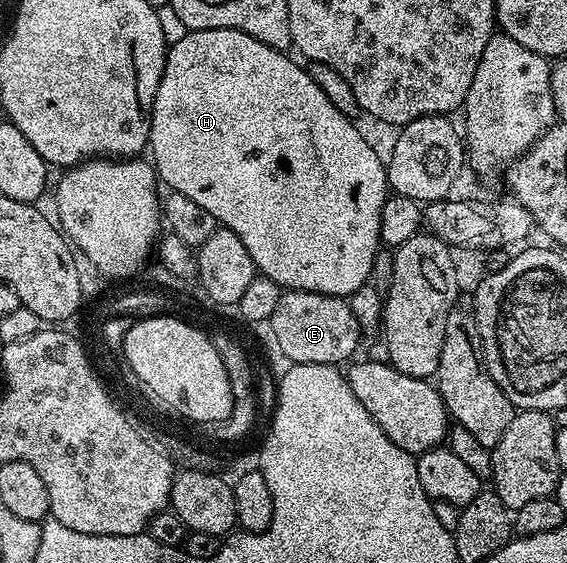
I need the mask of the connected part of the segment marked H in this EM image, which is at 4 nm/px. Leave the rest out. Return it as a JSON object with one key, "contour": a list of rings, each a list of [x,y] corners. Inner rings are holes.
{"contour":[[[204,29],[182,33],[175,43],[173,40],[169,44],[166,52],[164,73],[160,77],[156,101],[150,114],[148,151],[154,154],[152,166],[157,178],[165,186],[167,183],[170,191],[184,193],[184,197],[208,209],[214,220],[236,233],[261,274],[276,281],[283,289],[349,297],[368,283],[373,272],[374,255],[380,250],[380,213],[388,194],[386,163],[383,156],[382,159],[378,156],[377,149],[358,132],[355,120],[340,113],[340,109],[336,109],[336,105],[324,97],[324,89],[312,81],[309,70],[301,62],[293,63],[290,57],[287,52],[272,49],[264,45],[264,41],[256,41],[256,37],[248,37],[248,33],[240,33],[236,29]]]}

